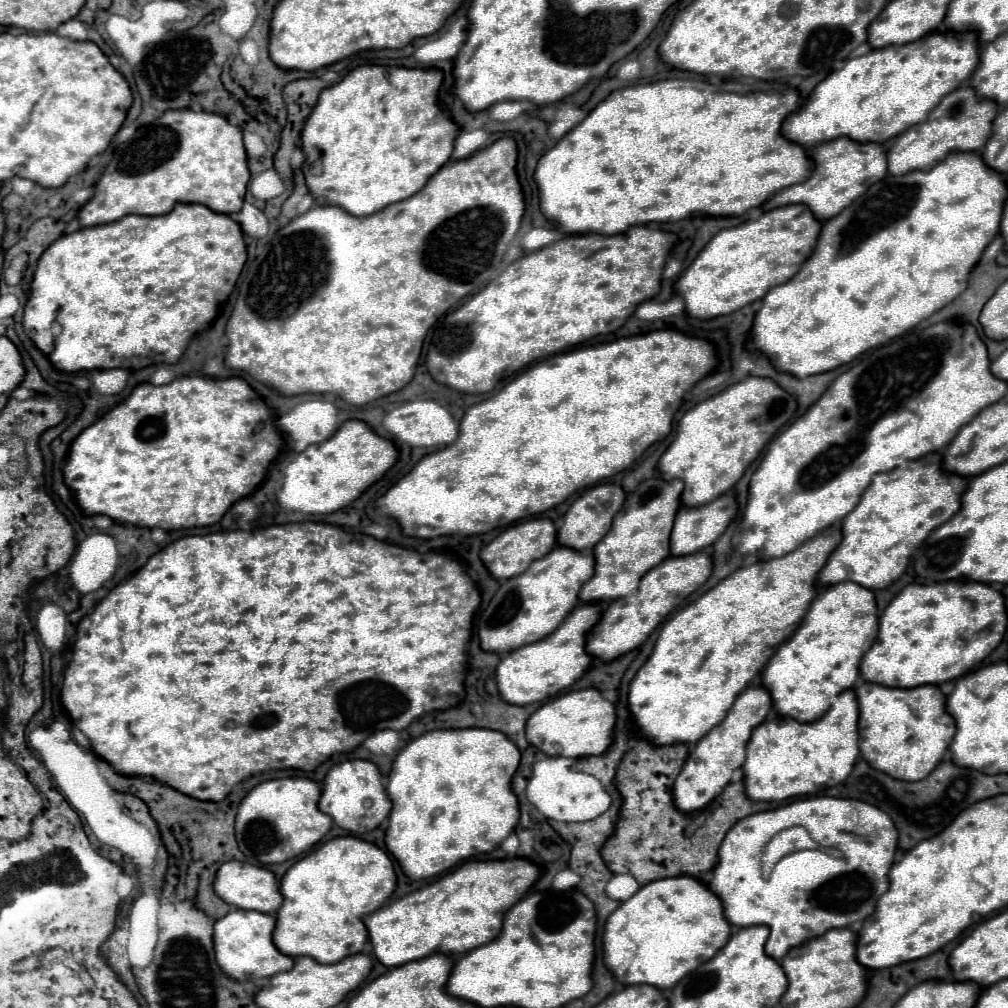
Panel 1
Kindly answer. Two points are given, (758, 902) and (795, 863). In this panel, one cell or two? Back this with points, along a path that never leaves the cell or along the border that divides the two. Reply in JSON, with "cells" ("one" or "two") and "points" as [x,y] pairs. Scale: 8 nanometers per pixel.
{"cells":"one","points":[[762,903]]}

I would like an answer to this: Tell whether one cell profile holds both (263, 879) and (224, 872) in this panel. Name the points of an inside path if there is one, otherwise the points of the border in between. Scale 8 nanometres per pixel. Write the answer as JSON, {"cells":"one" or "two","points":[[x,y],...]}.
{"cells":"one","points":[[249,880],[225,876]]}

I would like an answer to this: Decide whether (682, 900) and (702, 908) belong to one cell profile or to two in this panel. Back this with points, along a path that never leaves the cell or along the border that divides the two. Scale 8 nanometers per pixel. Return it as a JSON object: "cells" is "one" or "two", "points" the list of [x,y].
{"cells":"one","points":[[693,903]]}

